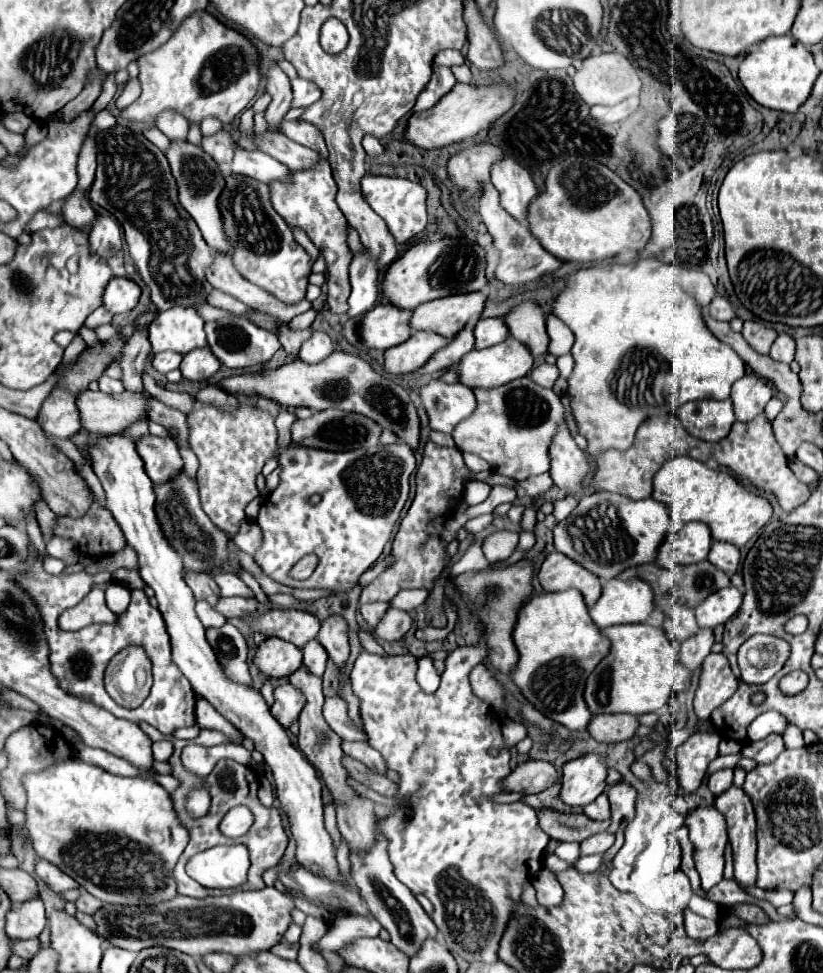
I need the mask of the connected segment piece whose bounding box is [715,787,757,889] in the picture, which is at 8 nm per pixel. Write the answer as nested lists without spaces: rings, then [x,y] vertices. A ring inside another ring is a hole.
[[[731,787],[723,795],[715,797],[715,807],[725,815],[729,841],[733,847],[733,863],[735,863],[735,881],[743,889],[755,887],[757,867],[755,867],[755,813],[751,799],[743,793],[743,789]]]

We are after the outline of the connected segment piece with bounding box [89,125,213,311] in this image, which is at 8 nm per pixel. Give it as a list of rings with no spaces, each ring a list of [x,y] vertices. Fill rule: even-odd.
[[[115,125],[97,135],[97,177],[89,189],[89,199],[121,223],[131,259],[149,285],[151,301],[159,311],[207,301],[213,287],[203,277],[213,259],[211,249],[177,199],[177,183],[167,157],[143,133]]]

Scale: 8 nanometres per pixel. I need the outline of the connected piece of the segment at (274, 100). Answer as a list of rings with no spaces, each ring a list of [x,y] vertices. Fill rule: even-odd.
[[[275,63],[267,69],[265,77],[267,77],[267,93],[271,95],[271,103],[265,111],[265,119],[271,125],[271,129],[277,129],[285,111],[289,111],[291,105],[291,83],[289,77]]]

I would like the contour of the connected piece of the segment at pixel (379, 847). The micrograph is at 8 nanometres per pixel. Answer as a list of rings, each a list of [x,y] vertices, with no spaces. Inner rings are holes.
[[[379,835],[379,843],[367,853],[367,855],[351,855],[353,863],[353,879],[355,885],[359,887],[363,899],[369,903],[369,909],[373,911],[375,919],[389,931],[391,943],[403,951],[407,957],[415,957],[419,953],[419,947],[427,939],[437,937],[437,927],[425,913],[425,909],[419,905],[415,895],[411,893],[409,887],[405,887],[393,873],[391,861],[387,857],[387,841],[383,835]]]

